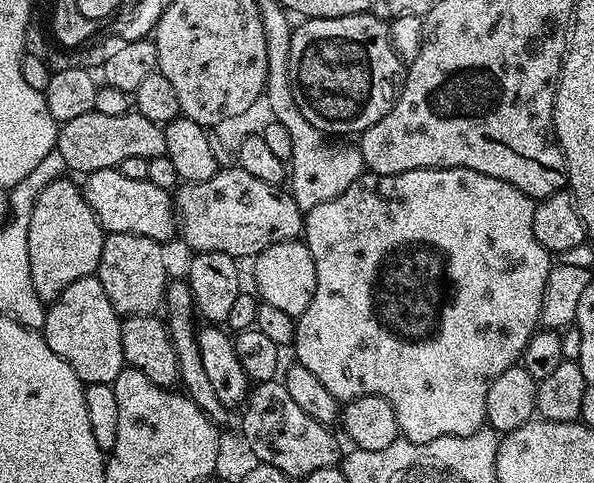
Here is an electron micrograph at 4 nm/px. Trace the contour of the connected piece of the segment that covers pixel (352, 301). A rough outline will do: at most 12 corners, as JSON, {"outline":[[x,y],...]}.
{"outline":[[363,172],[305,210],[297,364],[412,443],[542,319],[535,198]]}

